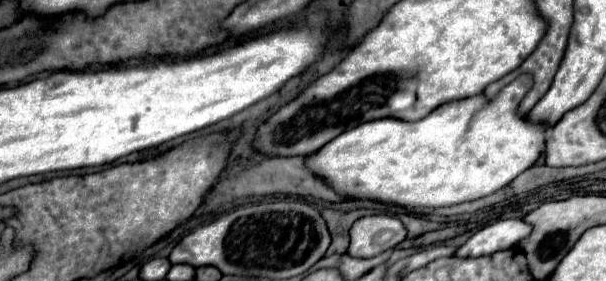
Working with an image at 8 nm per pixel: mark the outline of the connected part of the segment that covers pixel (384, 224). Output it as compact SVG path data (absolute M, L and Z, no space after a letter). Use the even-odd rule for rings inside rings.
M365 216L361 220L357 220L351 228L351 246L349 252L353 258L371 258L381 254L387 248L395 248L399 242L403 242L407 236L405 226L401 224L401 220L391 218L391 216ZM379 230L393 230L395 236L387 246L375 246L373 244L373 236Z

